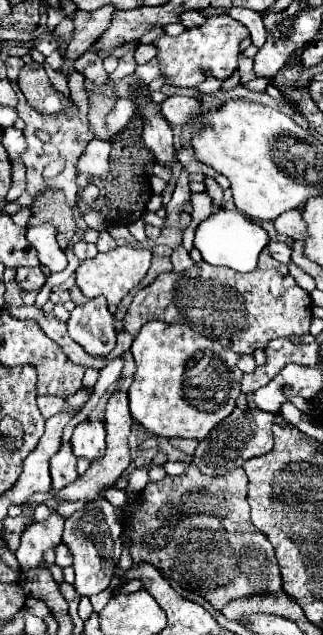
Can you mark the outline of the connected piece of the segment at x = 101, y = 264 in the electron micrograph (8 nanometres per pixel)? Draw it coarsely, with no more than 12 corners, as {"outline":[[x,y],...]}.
{"outline":[[123,246],[83,260],[87,298],[117,306],[145,278],[149,248]]}

